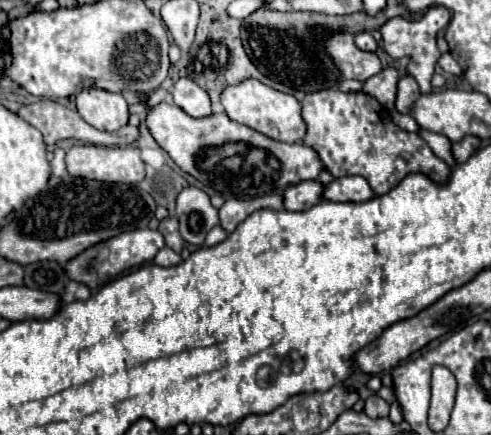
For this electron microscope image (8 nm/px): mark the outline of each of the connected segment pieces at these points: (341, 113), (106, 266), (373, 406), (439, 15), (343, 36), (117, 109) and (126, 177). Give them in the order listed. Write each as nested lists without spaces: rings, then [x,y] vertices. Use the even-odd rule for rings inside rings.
[[[310,92],[302,100],[302,118],[308,128],[302,144],[318,154],[324,168],[334,178],[350,174],[366,178],[378,196],[386,194],[410,172],[428,174],[436,182],[444,182],[450,176],[450,166],[436,158],[418,134],[398,128],[392,122],[388,108],[364,92]],[[402,154],[410,154],[410,158],[404,158]]]
[[[142,228],[142,230],[122,232],[120,236],[112,236],[112,240],[104,240],[100,244],[94,244],[92,248],[86,248],[84,252],[80,252],[80,256],[74,256],[72,260],[68,260],[64,264],[64,272],[70,280],[82,282],[82,284],[90,286],[92,290],[96,290],[98,284],[104,284],[104,282],[116,278],[118,274],[122,274],[130,268],[136,268],[144,262],[152,262],[152,258],[156,256],[156,252],[160,248],[164,248],[164,238],[158,230]]]
[[[372,394],[370,398],[366,398],[366,404],[364,404],[364,414],[370,416],[370,418],[382,418],[382,416],[388,416],[388,402],[382,400],[380,396]]]
[[[432,6],[416,22],[410,22],[410,20],[404,20],[404,18],[392,18],[380,28],[380,34],[382,34],[382,40],[384,40],[384,48],[386,48],[386,52],[390,56],[410,56],[412,58],[410,64],[406,66],[406,74],[412,76],[418,82],[422,94],[428,94],[432,90],[430,80],[432,80],[432,74],[434,74],[434,66],[436,66],[436,62],[440,58],[440,50],[436,46],[436,32],[442,30],[448,24],[448,20],[450,20],[448,8]]]
[[[348,32],[334,34],[324,42],[324,48],[332,56],[336,68],[344,78],[366,82],[382,70],[380,58],[374,52],[364,52],[356,48],[354,36]]]
[[[88,86],[76,94],[76,110],[98,130],[114,132],[128,124],[128,104],[122,94]]]
[[[76,144],[66,152],[66,166],[70,176],[80,176],[100,182],[120,182],[120,184],[138,184],[144,178],[144,162],[140,158],[138,146],[94,146],[94,144]]]

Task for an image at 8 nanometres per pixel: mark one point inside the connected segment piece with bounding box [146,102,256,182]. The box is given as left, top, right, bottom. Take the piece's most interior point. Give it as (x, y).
(182, 136)

